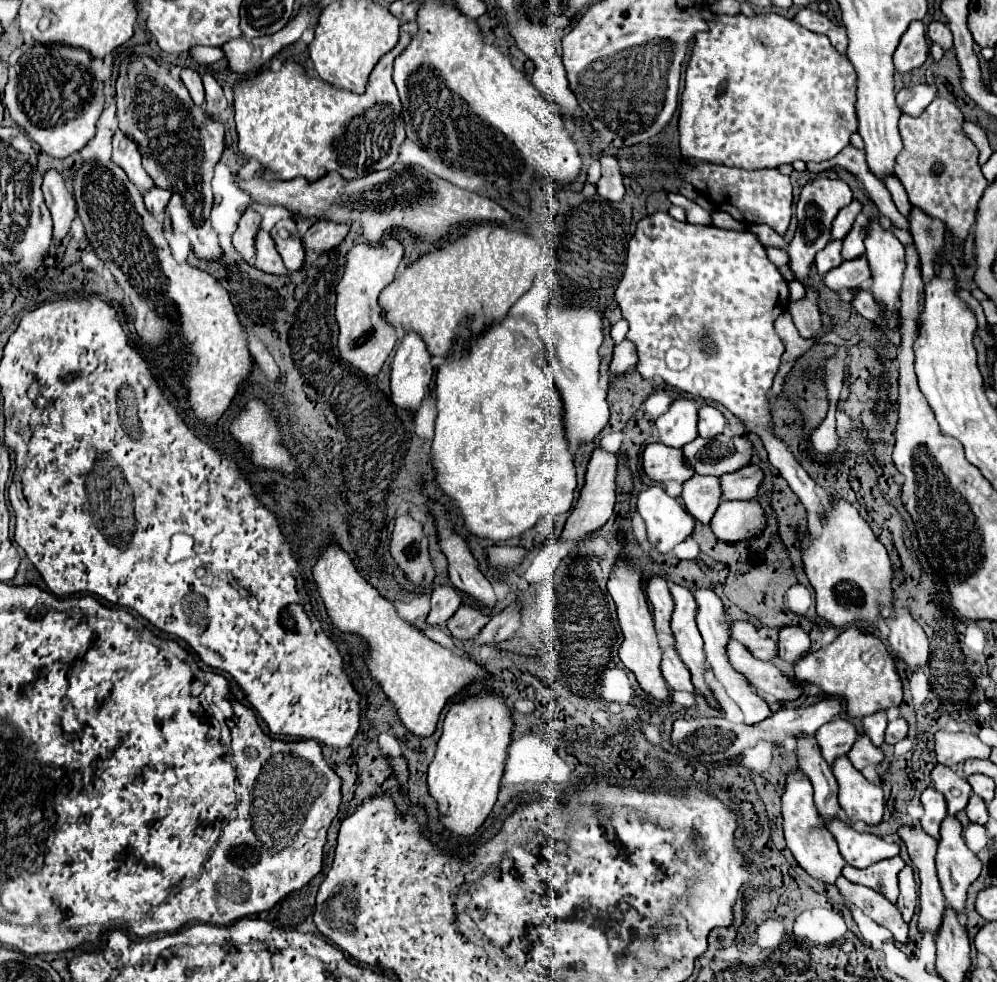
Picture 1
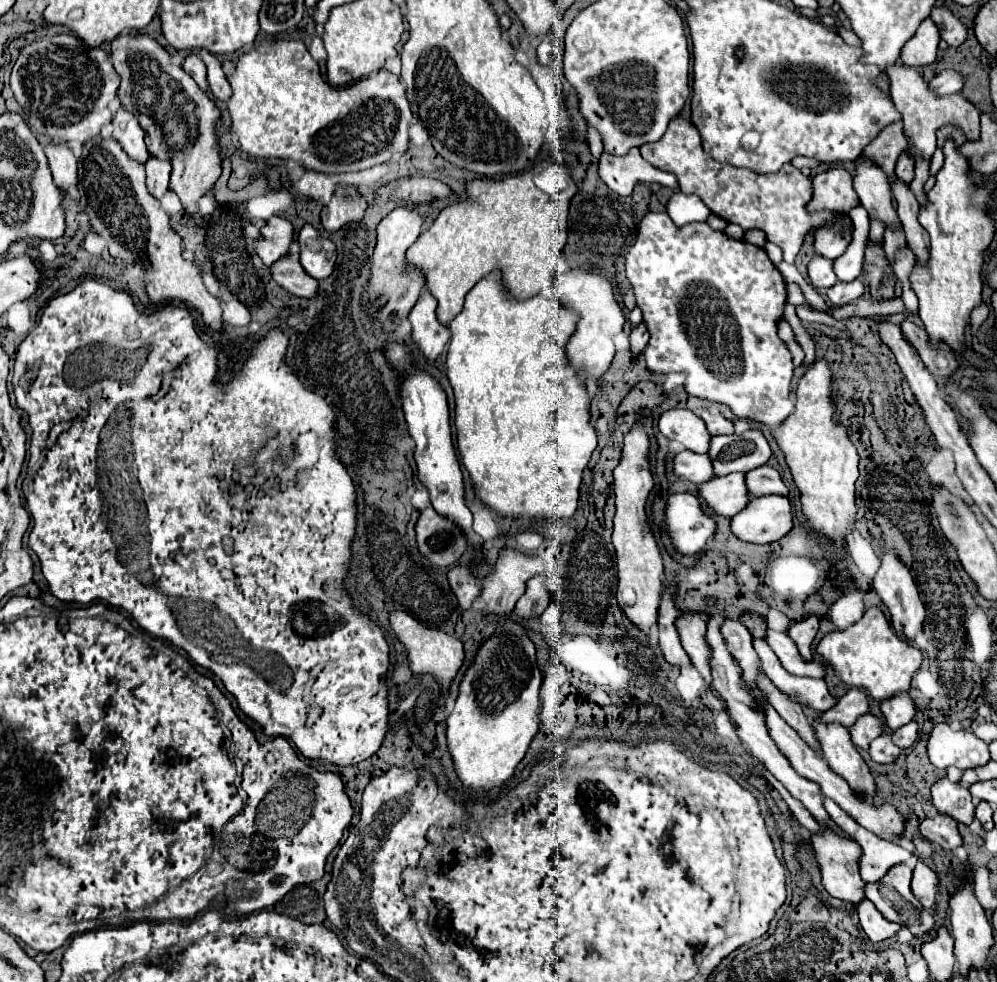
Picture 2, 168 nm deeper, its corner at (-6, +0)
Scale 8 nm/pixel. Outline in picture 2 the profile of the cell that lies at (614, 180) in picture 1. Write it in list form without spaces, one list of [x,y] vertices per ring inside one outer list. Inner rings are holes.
[[[630,149],[626,155],[602,153],[600,169],[602,181],[618,195],[630,195],[636,183],[660,183],[664,187],[676,189],[678,181],[672,173],[664,173],[658,167],[650,165],[638,149]]]

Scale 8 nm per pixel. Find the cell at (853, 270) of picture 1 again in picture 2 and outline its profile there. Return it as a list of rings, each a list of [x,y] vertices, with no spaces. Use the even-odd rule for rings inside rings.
[[[856,279],[854,283],[836,283],[826,291],[826,297],[832,307],[842,307],[846,303],[852,303],[862,295],[864,295],[864,285],[860,279]]]

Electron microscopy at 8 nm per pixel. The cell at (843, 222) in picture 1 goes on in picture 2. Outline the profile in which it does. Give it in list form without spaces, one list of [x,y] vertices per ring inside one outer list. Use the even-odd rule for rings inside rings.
[[[816,231],[814,233],[814,251],[816,255],[824,257],[824,259],[836,259],[840,257],[846,247],[848,247],[850,239],[842,239],[842,235],[838,235],[838,231]]]

